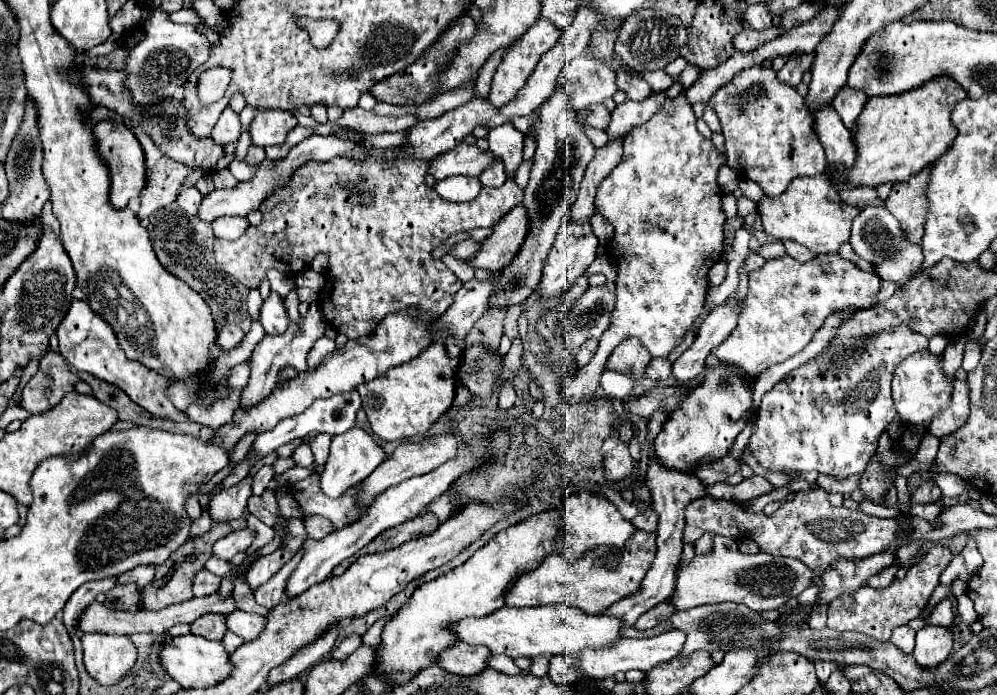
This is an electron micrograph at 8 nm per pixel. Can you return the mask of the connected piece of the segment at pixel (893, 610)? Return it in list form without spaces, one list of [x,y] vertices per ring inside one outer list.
[[[935,544],[925,552],[925,556],[917,564],[913,564],[907,570],[907,576],[903,580],[895,578],[887,588],[879,588],[879,590],[869,588],[869,586],[861,586],[853,594],[843,594],[843,596],[835,598],[829,604],[827,626],[833,628],[833,630],[865,632],[865,634],[873,636],[879,642],[889,642],[893,628],[905,626],[911,620],[917,620],[917,618],[923,616],[933,590],[939,586],[941,572],[951,562],[951,556],[953,554],[951,554],[951,550],[947,546]]]

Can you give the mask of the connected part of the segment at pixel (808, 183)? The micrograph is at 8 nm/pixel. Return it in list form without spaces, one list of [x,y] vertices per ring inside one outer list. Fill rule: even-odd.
[[[817,174],[809,178],[793,178],[787,190],[779,196],[763,194],[757,202],[759,216],[763,220],[763,230],[777,240],[795,240],[807,246],[813,254],[837,252],[841,244],[849,242],[849,230],[853,218],[859,214],[857,208],[841,202],[837,188],[831,184],[827,174]]]

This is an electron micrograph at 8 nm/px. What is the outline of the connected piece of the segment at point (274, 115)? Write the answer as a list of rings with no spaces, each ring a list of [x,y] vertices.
[[[257,110],[247,130],[251,146],[279,146],[295,124],[295,116],[285,110]]]

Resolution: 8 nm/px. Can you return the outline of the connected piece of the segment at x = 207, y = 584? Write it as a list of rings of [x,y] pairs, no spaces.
[[[201,570],[193,576],[193,594],[195,596],[205,596],[205,594],[211,594],[211,592],[217,592],[219,590],[219,584],[221,584],[221,578],[211,574],[209,570]]]

